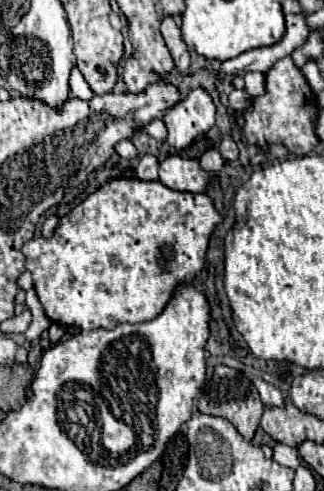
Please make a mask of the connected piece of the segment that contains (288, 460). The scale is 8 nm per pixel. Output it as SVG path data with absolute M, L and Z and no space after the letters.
M275 443L275 447L273 447L273 459L279 465L289 467L289 469L297 469L301 465L301 457L299 457L297 449L291 449L289 445L283 445L283 443Z

